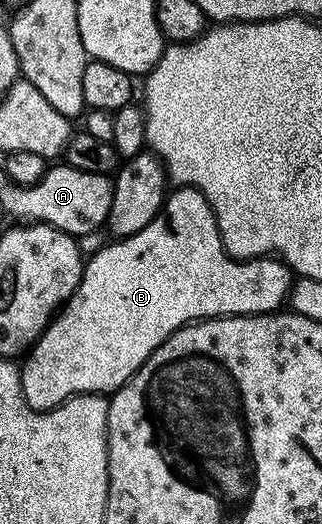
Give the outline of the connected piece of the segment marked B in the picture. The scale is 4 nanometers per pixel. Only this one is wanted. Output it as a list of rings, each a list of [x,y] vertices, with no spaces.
[[[191,185],[175,188],[165,198],[162,212],[148,223],[148,227],[136,231],[136,235],[109,243],[111,245],[96,250],[91,257],[89,254],[76,291],[30,346],[21,362],[22,394],[33,409],[54,409],[71,397],[84,393],[109,395],[120,388],[178,329],[196,321],[205,321],[208,317],[277,313],[287,304],[290,295],[290,266],[273,256],[242,260],[231,257],[222,246],[218,220],[214,218],[208,199]]]

